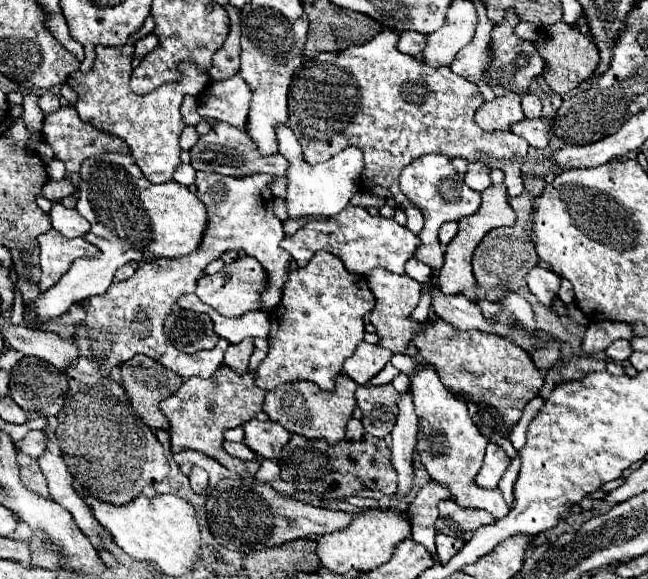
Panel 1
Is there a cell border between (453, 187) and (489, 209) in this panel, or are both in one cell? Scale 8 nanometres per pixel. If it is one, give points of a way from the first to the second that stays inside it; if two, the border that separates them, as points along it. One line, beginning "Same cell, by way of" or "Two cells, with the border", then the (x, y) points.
Two cells, with the border (457, 221), (460, 221), (462, 218), (465, 218), (466, 216), (471, 216), (472, 214), (475, 214), (478, 211), (478, 208), (481, 204), (481, 193)

